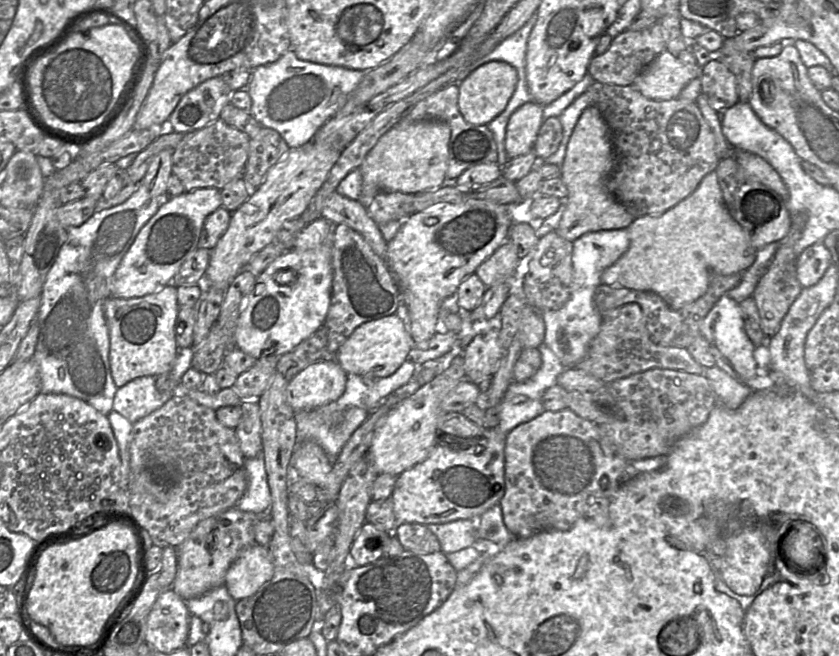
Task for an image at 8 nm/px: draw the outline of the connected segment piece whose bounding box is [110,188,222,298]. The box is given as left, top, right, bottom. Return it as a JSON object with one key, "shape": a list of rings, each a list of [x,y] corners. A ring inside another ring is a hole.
{"shape":[[[197,188],[175,197],[165,197],[157,212],[140,229],[116,268],[110,282],[111,297],[142,297],[171,283],[187,257],[198,249],[206,218],[221,204],[220,190],[216,188]]]}

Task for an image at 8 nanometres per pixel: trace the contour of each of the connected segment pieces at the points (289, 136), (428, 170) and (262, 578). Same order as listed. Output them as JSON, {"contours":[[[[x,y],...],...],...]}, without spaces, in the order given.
{"contours":[[[[288,50],[277,61],[252,70],[245,88],[252,100],[251,115],[262,126],[277,131],[290,149],[298,148],[311,141],[320,127],[344,107],[364,74],[361,70],[304,61]]],[[[403,117],[380,137],[359,167],[363,178],[359,202],[367,209],[374,197],[381,191],[415,194],[439,189],[446,178],[450,137],[451,129],[445,122],[437,120],[413,121]]],[[[257,544],[246,548],[226,572],[224,586],[233,599],[239,601],[254,593],[273,576],[274,566],[267,547]]]]}

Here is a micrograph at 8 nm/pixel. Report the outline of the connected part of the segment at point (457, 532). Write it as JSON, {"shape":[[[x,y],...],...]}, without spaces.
{"shape":[[[463,519],[443,524],[428,524],[427,528],[437,537],[445,554],[471,547],[479,538],[476,520]]]}

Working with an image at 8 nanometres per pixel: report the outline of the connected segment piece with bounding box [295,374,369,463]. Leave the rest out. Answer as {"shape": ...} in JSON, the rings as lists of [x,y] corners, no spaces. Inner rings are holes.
{"shape":[[[347,374],[345,390],[336,401],[295,412],[297,445],[305,441],[313,441],[323,449],[330,462],[334,462],[355,430],[369,416],[369,412],[361,409],[364,408],[364,394],[368,391],[362,379],[361,376]]]}

